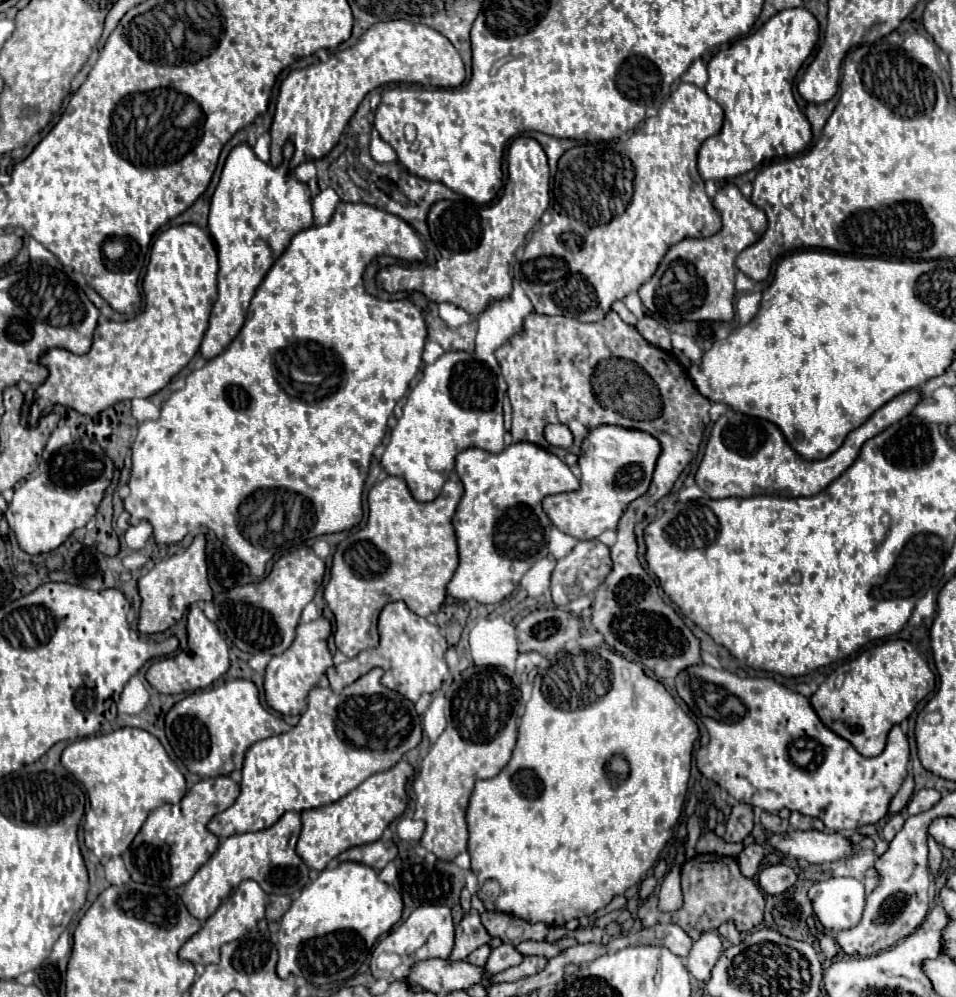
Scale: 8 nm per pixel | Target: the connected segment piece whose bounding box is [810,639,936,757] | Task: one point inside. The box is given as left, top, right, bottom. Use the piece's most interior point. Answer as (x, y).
(881, 687)

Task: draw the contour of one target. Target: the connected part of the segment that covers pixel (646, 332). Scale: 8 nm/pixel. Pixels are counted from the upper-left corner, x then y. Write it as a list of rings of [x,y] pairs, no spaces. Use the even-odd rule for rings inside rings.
[[[642,317],[638,323],[636,323],[636,331],[654,347],[658,349],[664,349],[664,351],[670,351],[672,345],[670,345],[670,333],[664,325],[660,325],[658,321],[654,321],[652,317]]]

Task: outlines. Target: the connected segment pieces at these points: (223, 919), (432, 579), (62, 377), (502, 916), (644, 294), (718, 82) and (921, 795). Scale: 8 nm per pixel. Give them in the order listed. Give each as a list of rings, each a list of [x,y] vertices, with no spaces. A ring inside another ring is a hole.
[[[242,881],[238,889],[216,909],[216,913],[202,925],[202,929],[192,935],[180,949],[180,959],[190,961],[190,963],[200,963],[200,965],[210,965],[220,961],[220,947],[224,943],[240,939],[248,929],[256,927],[256,923],[264,917],[264,907],[266,907],[266,893],[260,889],[256,881]]]
[[[388,477],[382,483],[376,483],[368,493],[368,523],[362,531],[358,531],[354,537],[342,541],[334,553],[334,565],[332,565],[332,577],[324,589],[324,599],[330,607],[330,611],[336,617],[336,633],[334,641],[336,647],[348,655],[356,657],[360,651],[368,651],[378,645],[378,631],[376,621],[382,611],[382,607],[388,603],[386,591],[390,591],[390,601],[404,601],[410,611],[414,611],[420,617],[428,617],[432,613],[438,613],[444,599],[446,599],[446,585],[450,583],[454,571],[458,569],[458,543],[456,543],[456,531],[452,525],[452,517],[456,513],[458,501],[464,495],[464,487],[460,481],[446,481],[442,487],[442,493],[428,503],[420,503],[412,497],[408,485],[400,477]],[[430,525],[436,525],[436,529],[444,531],[432,531]]]
[[[194,223],[176,225],[164,229],[152,245],[150,263],[142,282],[142,292],[146,296],[146,309],[130,319],[128,323],[116,323],[102,319],[94,331],[92,349],[86,355],[74,355],[66,349],[50,349],[42,357],[42,365],[48,367],[48,379],[35,391],[36,402],[42,407],[64,405],[72,407],[82,415],[98,415],[100,411],[136,397],[150,397],[164,389],[170,379],[190,363],[198,353],[202,337],[208,329],[208,317],[216,301],[216,275],[218,275],[216,247],[208,231]]]
[[[486,911],[482,915],[482,925],[488,929],[492,937],[502,939],[502,943],[518,945],[520,941],[532,939],[532,941],[544,941],[548,933],[546,923],[528,923],[524,919],[512,917],[508,913],[490,913]]]
[[[732,183],[722,185],[712,203],[722,217],[722,229],[706,239],[684,239],[672,245],[652,279],[638,289],[648,313],[662,323],[732,321],[734,317],[734,259],[762,237],[766,231],[766,215]]]
[[[784,9],[784,13],[776,13],[776,17],[768,19],[756,33],[746,35],[730,47],[720,49],[708,63],[708,85],[704,91],[724,109],[724,127],[718,135],[708,137],[698,151],[698,171],[704,181],[712,179],[724,183],[734,179],[746,171],[752,171],[762,161],[770,161],[774,157],[788,157],[804,151],[812,141],[812,131],[806,115],[798,109],[792,85],[798,69],[812,53],[818,43],[818,21],[806,9]]]
[[[922,789],[914,793],[914,797],[908,803],[908,815],[918,815],[922,813],[922,807],[932,807],[940,799],[940,793],[936,789]]]

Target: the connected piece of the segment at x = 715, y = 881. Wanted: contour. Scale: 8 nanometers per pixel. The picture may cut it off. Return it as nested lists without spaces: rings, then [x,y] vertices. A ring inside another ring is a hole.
[[[692,857],[682,865],[682,893],[684,905],[674,913],[664,913],[658,909],[656,895],[648,897],[648,901],[638,909],[638,919],[644,927],[652,927],[656,923],[676,923],[680,925],[694,941],[706,933],[716,931],[722,923],[732,921],[738,931],[752,931],[760,925],[764,915],[764,893],[760,891],[754,879],[748,879],[740,873],[736,859],[714,859],[704,861],[702,857]]]

